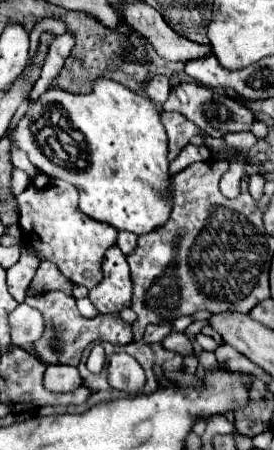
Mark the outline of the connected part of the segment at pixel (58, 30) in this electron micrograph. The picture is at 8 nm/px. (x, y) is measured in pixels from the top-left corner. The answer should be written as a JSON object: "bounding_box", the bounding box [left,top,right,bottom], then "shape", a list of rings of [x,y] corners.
{"bounding_box":[27,18,66,64],"shape":[[[45,18],[38,22],[29,34],[30,49],[27,64],[29,64],[30,58],[36,53],[37,47],[40,43],[41,34],[45,31],[53,33],[56,37],[65,33],[66,27],[64,22],[60,19]]]}

